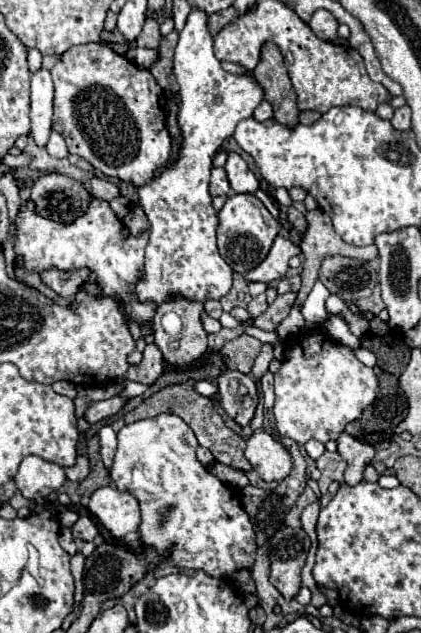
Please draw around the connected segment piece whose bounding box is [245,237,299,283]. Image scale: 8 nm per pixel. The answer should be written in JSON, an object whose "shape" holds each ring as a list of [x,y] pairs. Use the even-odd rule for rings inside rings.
{"shape":[[[277,237],[273,241],[273,247],[269,251],[269,255],[265,257],[265,261],[261,265],[257,265],[253,271],[249,271],[245,275],[245,279],[251,281],[263,281],[263,283],[271,283],[277,281],[281,277],[285,277],[287,269],[289,269],[289,259],[293,255],[299,255],[299,247],[295,247],[289,239]]]}

